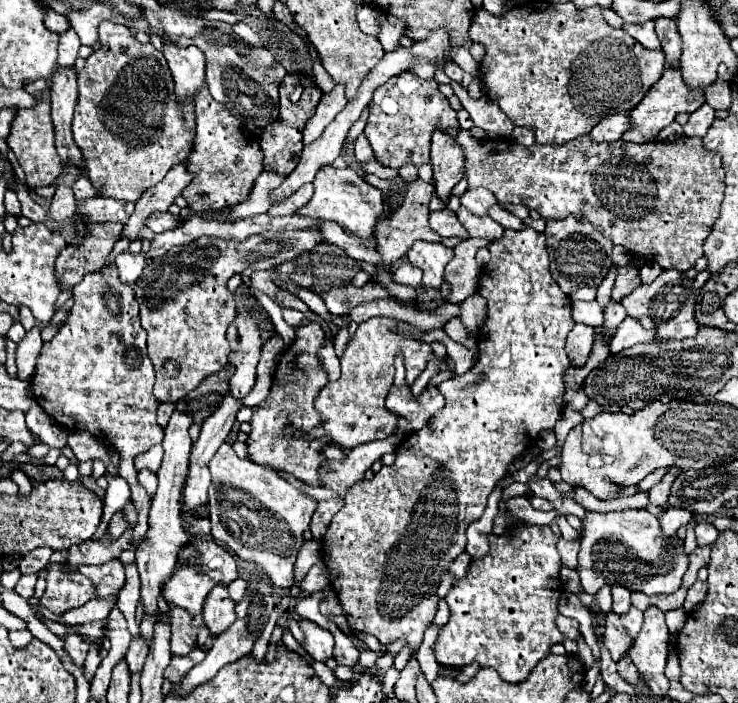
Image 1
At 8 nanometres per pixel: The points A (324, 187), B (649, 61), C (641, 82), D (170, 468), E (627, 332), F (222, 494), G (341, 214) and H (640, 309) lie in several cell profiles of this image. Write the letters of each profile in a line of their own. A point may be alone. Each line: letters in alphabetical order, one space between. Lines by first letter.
A G
B C
D
E
F
H

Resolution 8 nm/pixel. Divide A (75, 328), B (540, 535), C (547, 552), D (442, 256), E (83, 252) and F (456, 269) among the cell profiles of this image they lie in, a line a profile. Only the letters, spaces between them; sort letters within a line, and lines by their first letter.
A
B C
D
E
F

